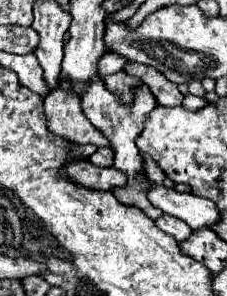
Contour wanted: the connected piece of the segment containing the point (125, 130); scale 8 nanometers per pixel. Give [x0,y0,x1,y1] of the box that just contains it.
[81,78,163,220]

